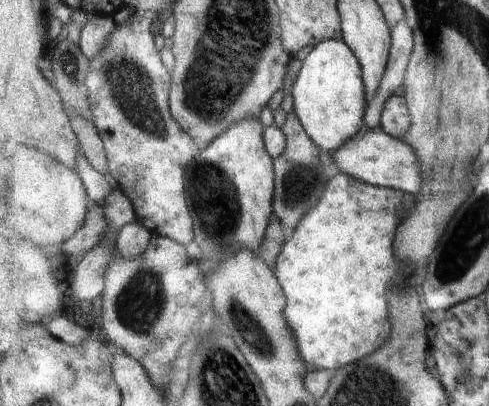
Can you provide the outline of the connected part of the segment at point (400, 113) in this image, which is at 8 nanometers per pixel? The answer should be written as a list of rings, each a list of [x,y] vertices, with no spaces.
[[[404,95],[392,97],[384,108],[383,130],[403,140],[408,135],[408,129],[412,127],[412,123],[414,123],[414,117],[406,97]]]

